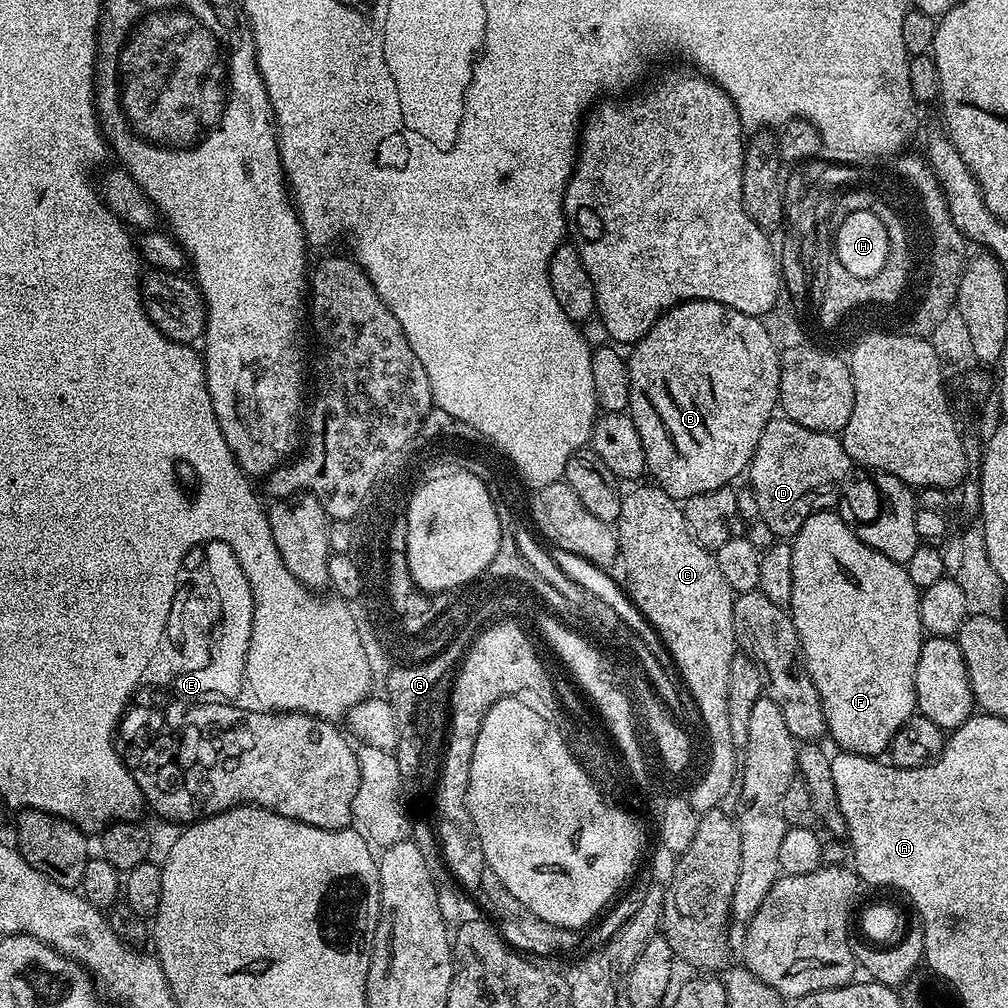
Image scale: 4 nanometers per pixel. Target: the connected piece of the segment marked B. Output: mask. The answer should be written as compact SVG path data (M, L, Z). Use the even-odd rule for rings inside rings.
M688 300L685 304L676 304L670 311L662 313L645 336L636 341L631 349L632 356L627 357L630 374L630 402L627 413L638 430L638 438L642 438L647 475L652 475L658 487L676 501L683 502L694 494L706 494L710 490L729 487L735 476L745 475L758 446L758 438L762 438L762 430L766 430L768 421L773 419L780 403L780 352L776 345L777 341L767 332L767 326L761 317L742 314L742 310L734 310L722 302L713 300Z

